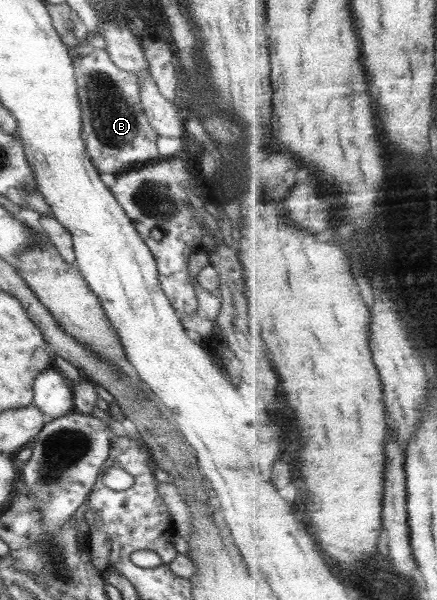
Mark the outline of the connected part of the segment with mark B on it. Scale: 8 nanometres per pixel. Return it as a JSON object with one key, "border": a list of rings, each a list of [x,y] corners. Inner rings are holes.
{"border":[[[103,49],[72,58],[80,103],[82,140],[97,173],[123,174],[143,163],[160,159],[155,147],[158,133],[149,125],[140,102],[140,83],[132,73],[121,71]]]}

